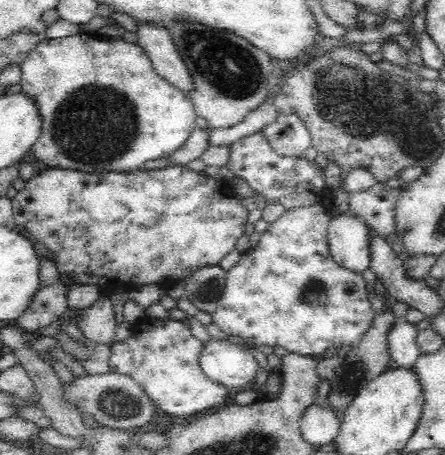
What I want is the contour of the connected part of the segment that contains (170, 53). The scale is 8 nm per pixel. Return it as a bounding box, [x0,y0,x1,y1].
[136,23,193,97]

